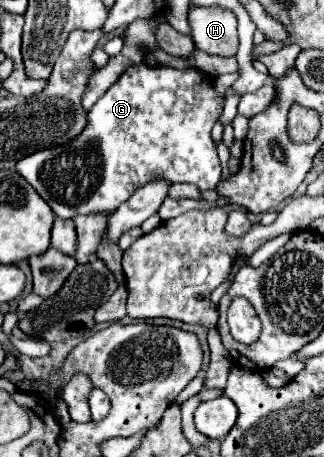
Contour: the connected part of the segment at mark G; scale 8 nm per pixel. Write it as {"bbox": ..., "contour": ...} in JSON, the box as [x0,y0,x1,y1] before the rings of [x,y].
{"bbox":[16,64,224,218],"contour":[[[164,64],[130,66],[92,106],[82,134],[64,146],[46,148],[22,158],[16,164],[16,170],[60,218],[74,218],[78,214],[102,214],[110,218],[116,206],[126,202],[140,186],[154,178],[192,182],[200,190],[214,190],[220,182],[222,168],[210,132],[220,118],[222,108],[224,96],[216,92],[216,82],[194,66],[188,66],[188,70],[176,70]]]}

